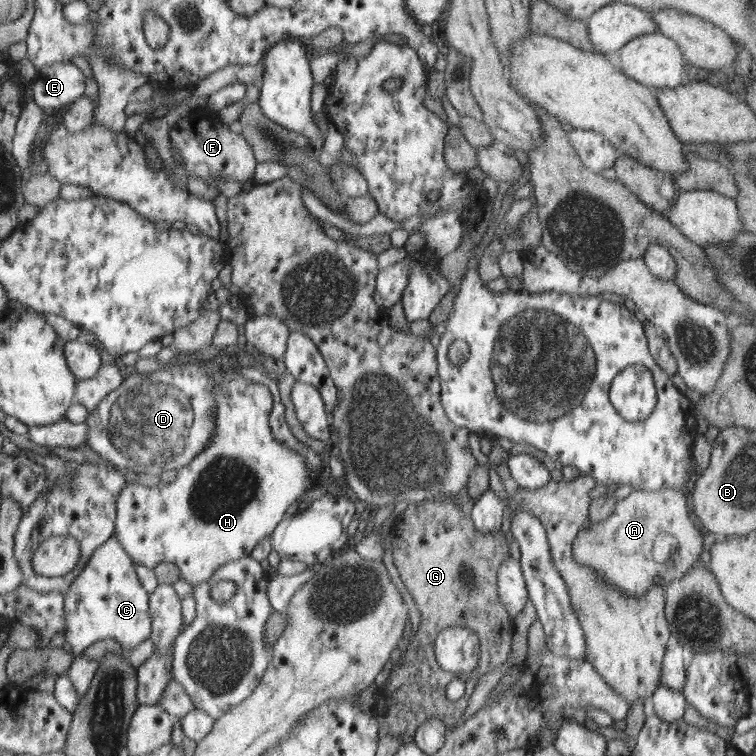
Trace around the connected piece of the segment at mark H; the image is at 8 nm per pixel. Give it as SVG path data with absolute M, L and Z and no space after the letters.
M233 349L228 355L221 359L224 360L222 368L224 372L230 372L230 375L225 375L212 391L215 392L214 400L217 401L217 428L215 428L215 434L210 441L208 447L204 452L197 454L190 464L177 470L176 480L170 483L161 483L158 481L141 481L135 483L129 483L125 487L125 490L121 492L120 498L117 500L117 518L115 528L115 538L122 545L122 548L128 553L128 556L133 560L135 564L141 564L148 568L154 569L161 562L172 562L178 566L180 570L180 577L183 578L188 584L193 587L199 584L205 583L220 567L226 563L233 563L235 560L244 559L253 551L253 548L268 536L271 536L274 530L277 528L278 523L281 522L288 510L288 506L293 502L296 502L298 498L302 498L305 502L312 500L312 492L316 488L320 488L319 470L309 470L308 460L305 460L305 456L301 455L301 452L296 452L292 448L289 448L285 443L280 443L273 435L272 425L270 424L270 412L272 411L273 404L273 389L246 379L243 377L242 372L237 372L242 368L238 365L236 350Z

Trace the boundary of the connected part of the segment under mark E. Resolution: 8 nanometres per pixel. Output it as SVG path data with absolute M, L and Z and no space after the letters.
M72 61L38 68L31 80L32 96L43 110L69 108L84 95L85 76Z

